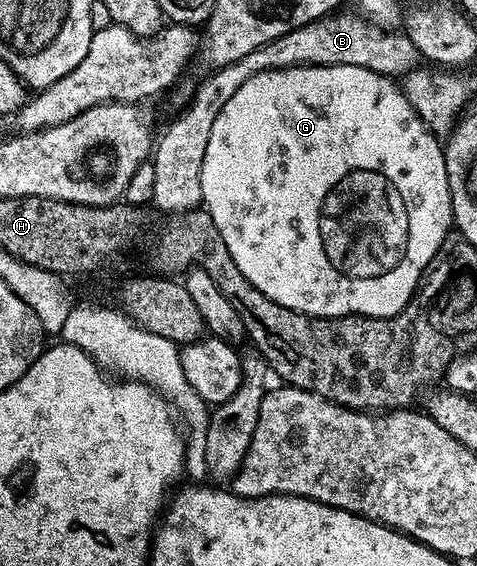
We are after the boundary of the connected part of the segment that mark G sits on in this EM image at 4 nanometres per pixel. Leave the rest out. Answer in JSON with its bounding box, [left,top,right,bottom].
[200,64,454,318]

